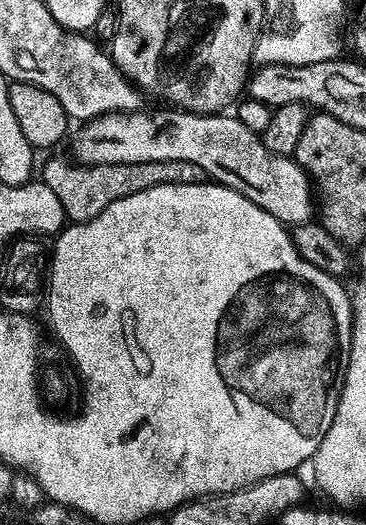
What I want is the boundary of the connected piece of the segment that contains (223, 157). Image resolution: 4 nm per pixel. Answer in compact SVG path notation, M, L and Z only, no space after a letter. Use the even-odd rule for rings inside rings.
M146 109L138 111L113 111L108 115L98 115L88 119L83 127L70 140L71 147L80 164L105 165L106 163L140 163L141 161L193 161L193 165L201 165L205 169L208 180L222 183L223 186L241 193L253 205L265 209L273 218L284 225L306 223L312 218L311 191L309 176L294 158L277 153L269 153L265 149L262 138L256 132L245 129L241 121L231 113L198 115L182 109L163 109L150 115Z

